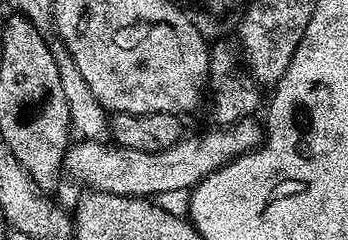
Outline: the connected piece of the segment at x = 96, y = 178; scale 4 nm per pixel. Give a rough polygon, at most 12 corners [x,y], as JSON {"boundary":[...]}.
{"boundary":[[238,119],[160,153],[78,141],[64,171],[83,188],[189,192],[257,151],[264,127]]}

